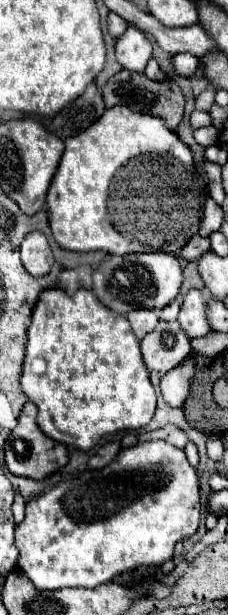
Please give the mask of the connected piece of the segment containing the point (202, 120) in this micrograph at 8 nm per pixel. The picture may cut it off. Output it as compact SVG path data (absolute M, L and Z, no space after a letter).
M194 110L194 112L192 112L192 116L190 116L190 124L192 124L192 128L210 126L210 124L212 124L210 112L200 112L200 110Z

